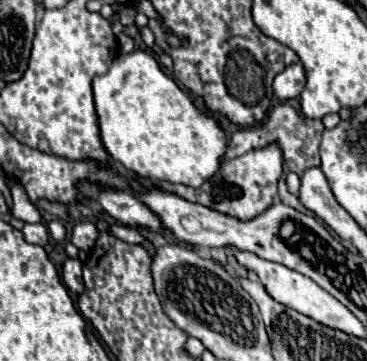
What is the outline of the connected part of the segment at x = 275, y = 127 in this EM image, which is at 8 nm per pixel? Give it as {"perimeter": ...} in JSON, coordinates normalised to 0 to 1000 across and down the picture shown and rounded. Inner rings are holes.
{"perimeter":[[[757,288],[736,305],[730,332],[719,338],[714,355],[659,355],[659,360],[643,360],[638,371],[627,371],[627,393],[610,421],[610,438],[643,438],[643,432],[670,427],[687,410],[714,410],[714,404],[752,393],[774,427],[774,449],[779,449],[785,471],[807,476],[817,488],[834,465],[872,460],[866,404],[872,404],[877,360],[883,360],[883,343],[872,332],[845,332],[845,327],[812,316],[790,288]]]}

